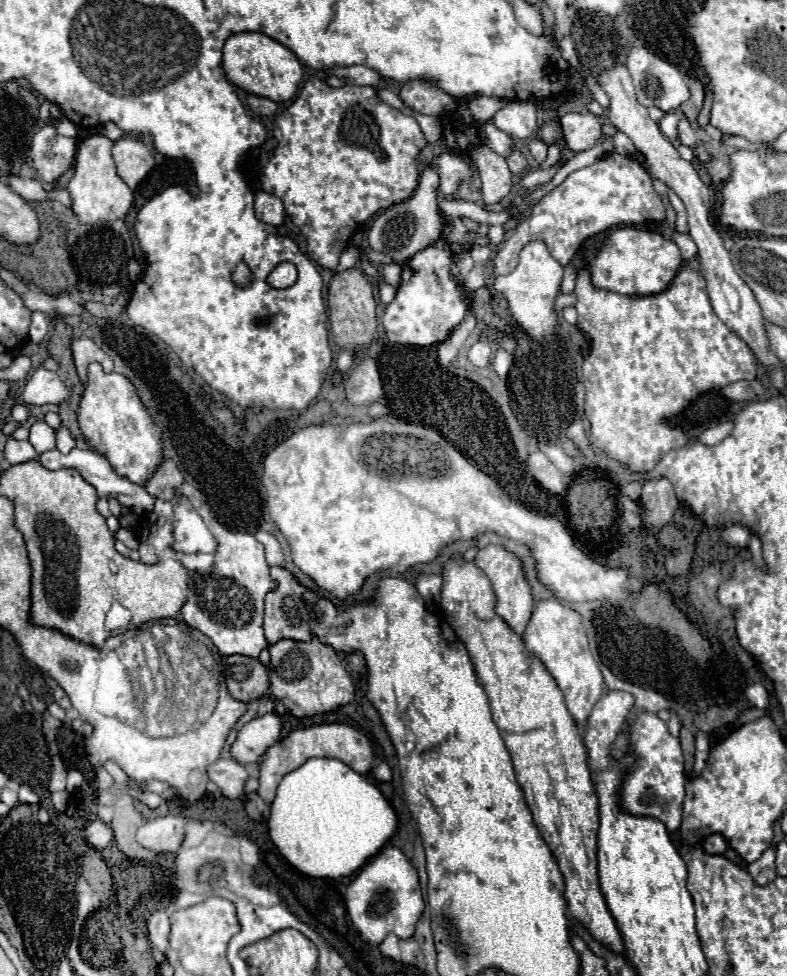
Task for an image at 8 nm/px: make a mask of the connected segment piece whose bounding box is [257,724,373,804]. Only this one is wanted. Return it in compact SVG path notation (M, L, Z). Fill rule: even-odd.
M319 724L319 726L311 726L311 728L299 728L293 730L289 736L285 736L281 742L273 744L267 748L267 752L261 758L259 764L259 790L257 794L271 804L275 798L275 790L279 786L279 778L283 778L283 774L289 774L291 770L299 768L307 758L339 758L341 762L347 762L347 766L351 766L353 770L359 770L359 774L369 774L373 768L373 750L371 744L367 740L367 736L359 730L355 730L349 724Z

